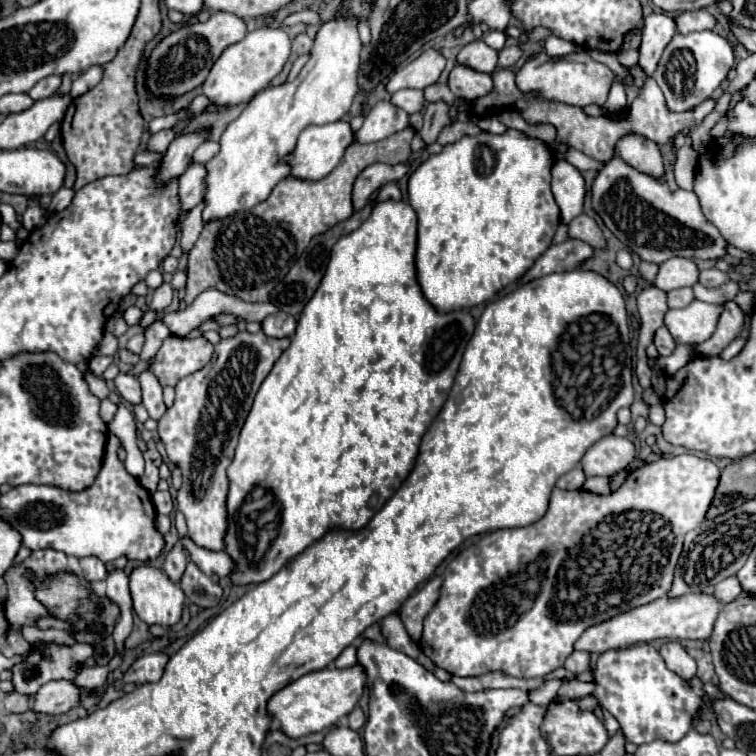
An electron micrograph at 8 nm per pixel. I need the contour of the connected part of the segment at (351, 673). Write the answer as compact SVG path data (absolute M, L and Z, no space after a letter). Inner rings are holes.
M361 665L347 667L347 669L321 669L307 673L293 681L291 685L283 687L269 699L267 711L279 719L279 729L287 737L303 737L315 731L329 729L331 725L339 723L343 717L351 713L351 709L359 703L367 685L367 673Z

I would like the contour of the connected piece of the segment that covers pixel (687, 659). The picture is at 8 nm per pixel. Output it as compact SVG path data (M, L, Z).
M669 641L669 643L663 643L661 649L659 649L661 657L665 659L667 667L675 673L679 673L683 679L691 679L695 677L697 673L697 665L693 661L693 657L685 651L685 647L677 641Z

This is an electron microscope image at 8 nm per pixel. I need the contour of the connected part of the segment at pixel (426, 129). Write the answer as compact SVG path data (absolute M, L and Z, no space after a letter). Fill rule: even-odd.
M445 101L429 103L425 107L425 113L423 115L425 115L425 123L423 123L419 135L425 143L435 143L437 141L437 135L441 133L441 129L455 123L453 117L449 115L449 105Z

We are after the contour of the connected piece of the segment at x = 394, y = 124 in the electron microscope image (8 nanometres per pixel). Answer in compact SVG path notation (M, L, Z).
M379 101L363 121L363 127L355 133L357 143L375 143L381 139L387 139L389 135L409 127L409 115L391 105L389 101Z

